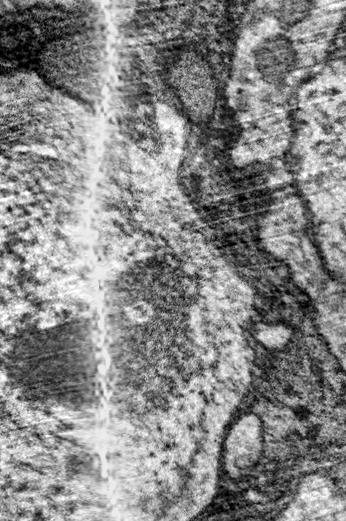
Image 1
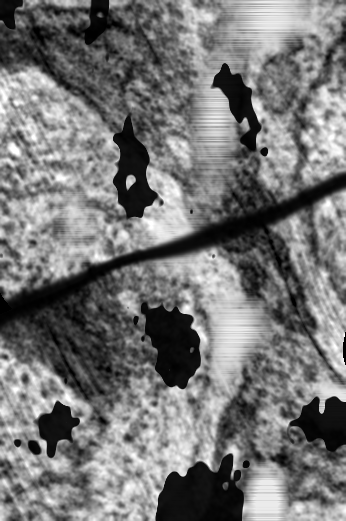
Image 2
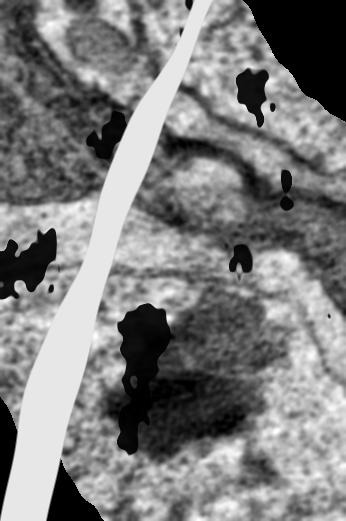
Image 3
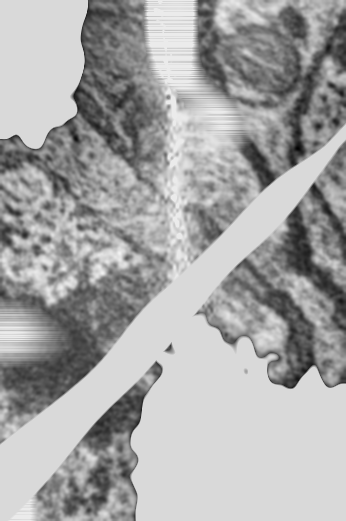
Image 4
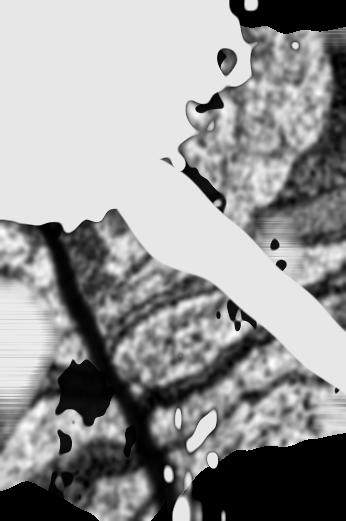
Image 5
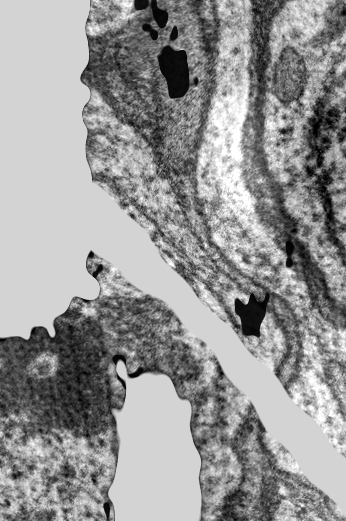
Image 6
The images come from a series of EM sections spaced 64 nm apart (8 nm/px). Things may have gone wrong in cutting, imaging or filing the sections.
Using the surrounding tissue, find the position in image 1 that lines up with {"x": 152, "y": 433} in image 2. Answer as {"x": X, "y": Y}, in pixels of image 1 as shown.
{"x": 156, "y": 436}

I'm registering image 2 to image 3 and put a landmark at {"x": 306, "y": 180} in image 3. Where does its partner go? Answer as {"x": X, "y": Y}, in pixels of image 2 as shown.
{"x": 301, "y": 248}

